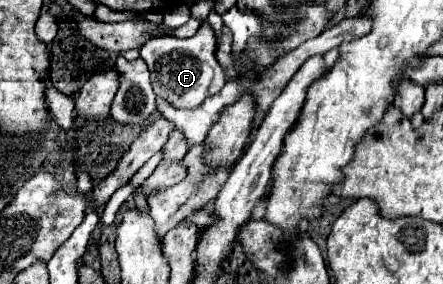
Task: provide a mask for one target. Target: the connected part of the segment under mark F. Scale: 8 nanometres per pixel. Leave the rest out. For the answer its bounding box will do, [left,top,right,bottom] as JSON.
[140,22,226,108]

